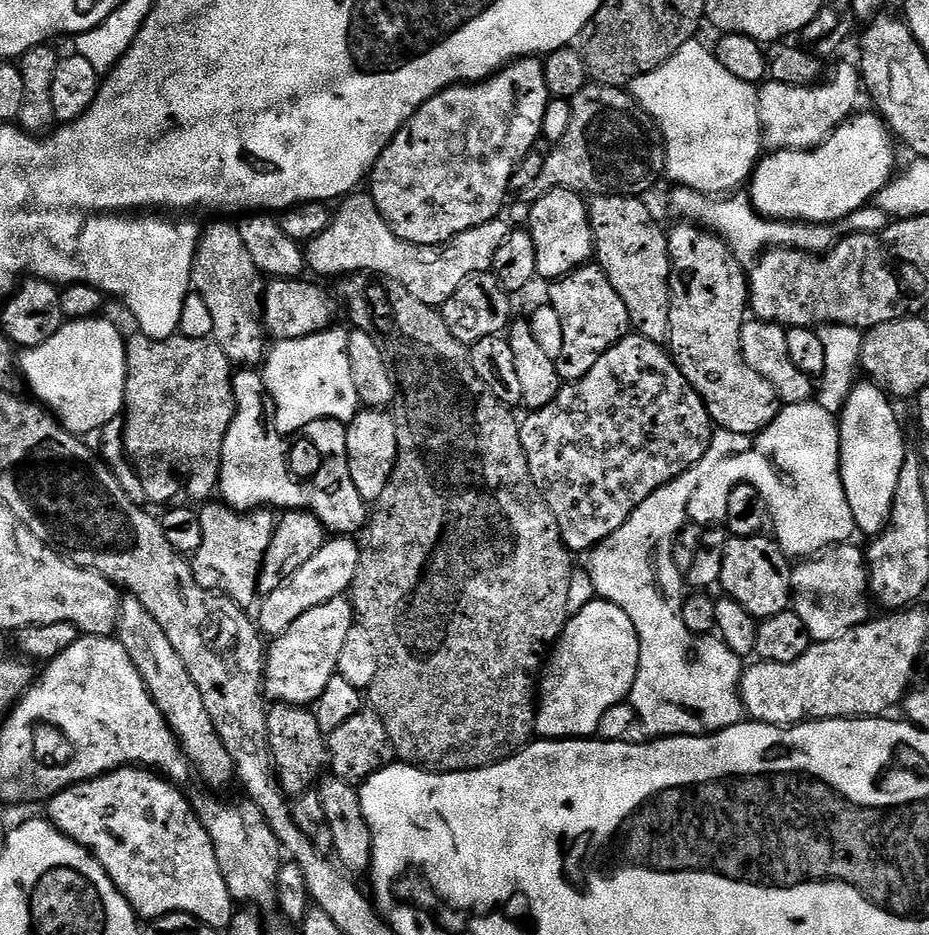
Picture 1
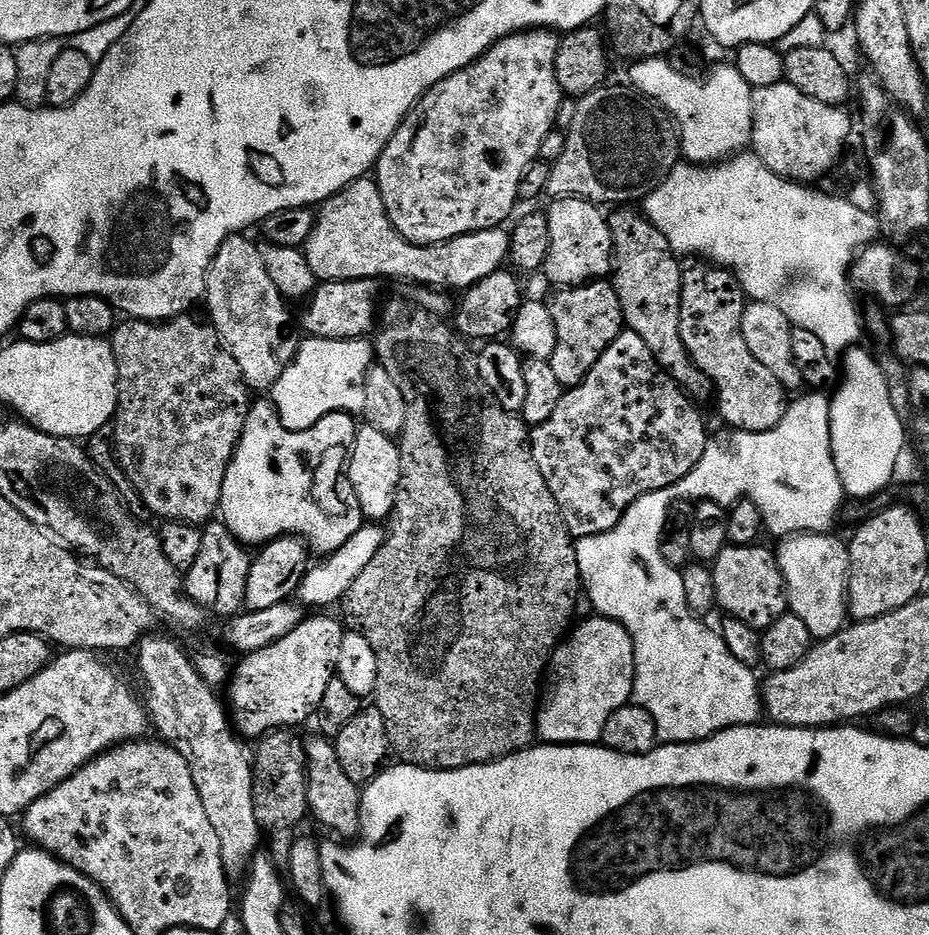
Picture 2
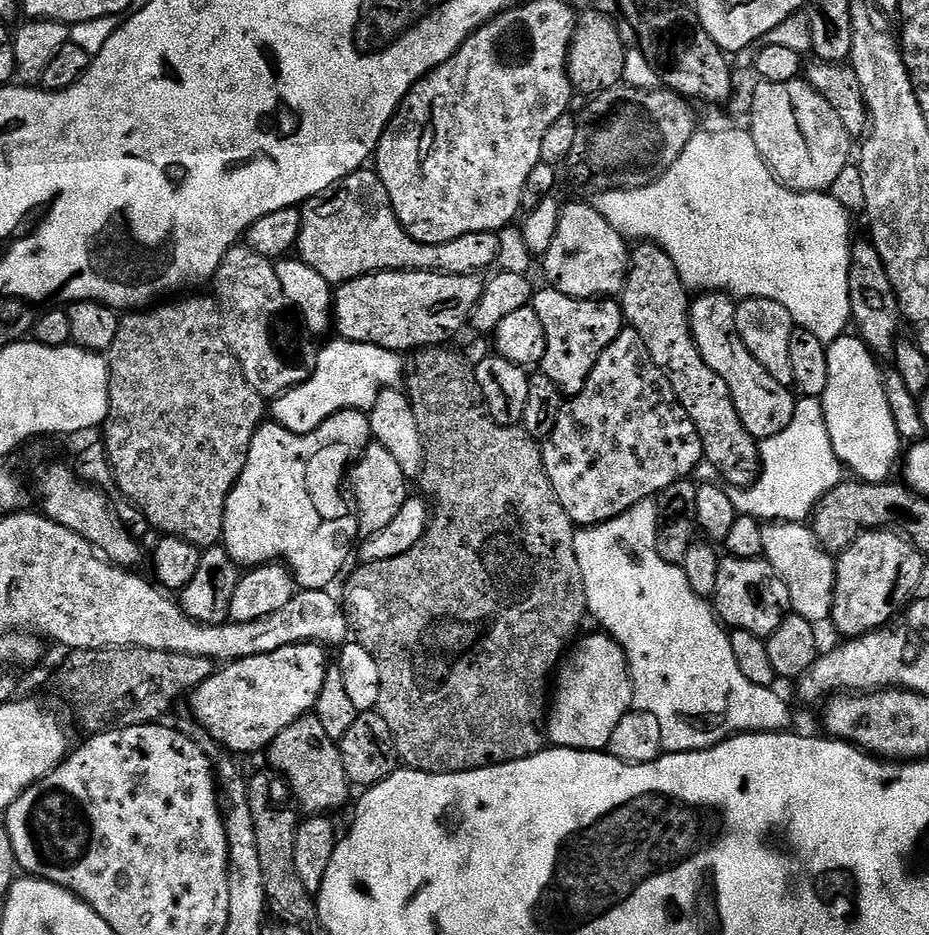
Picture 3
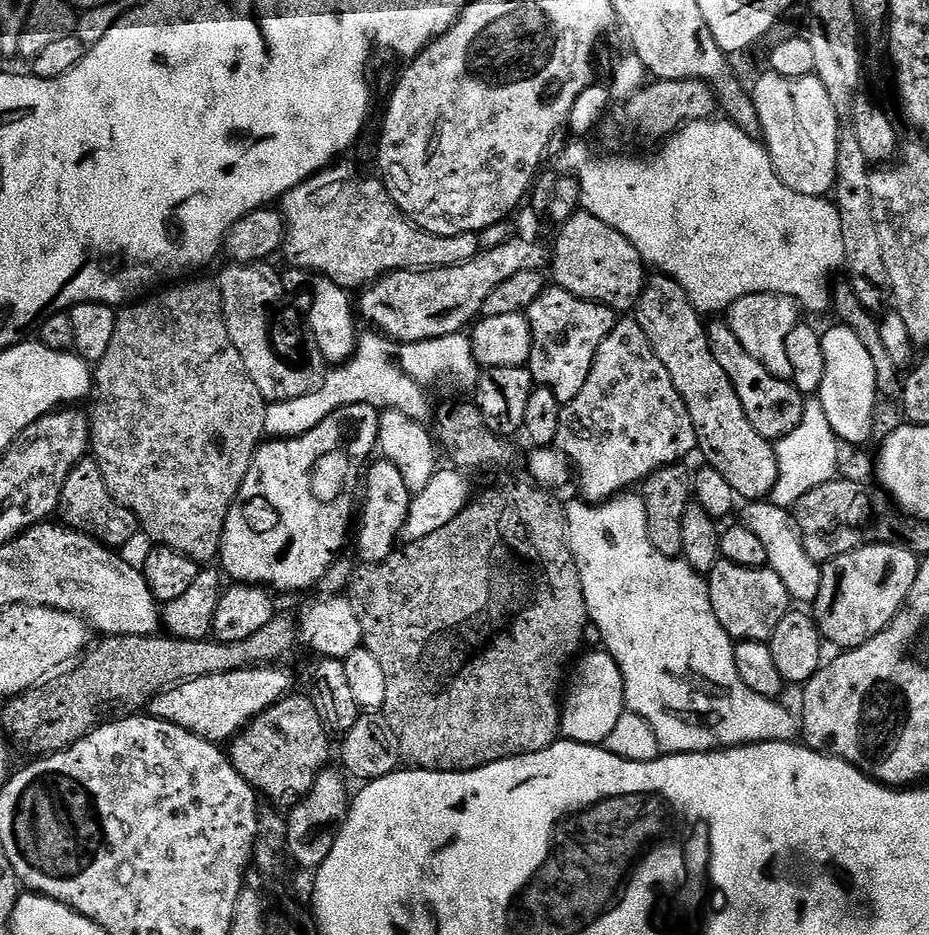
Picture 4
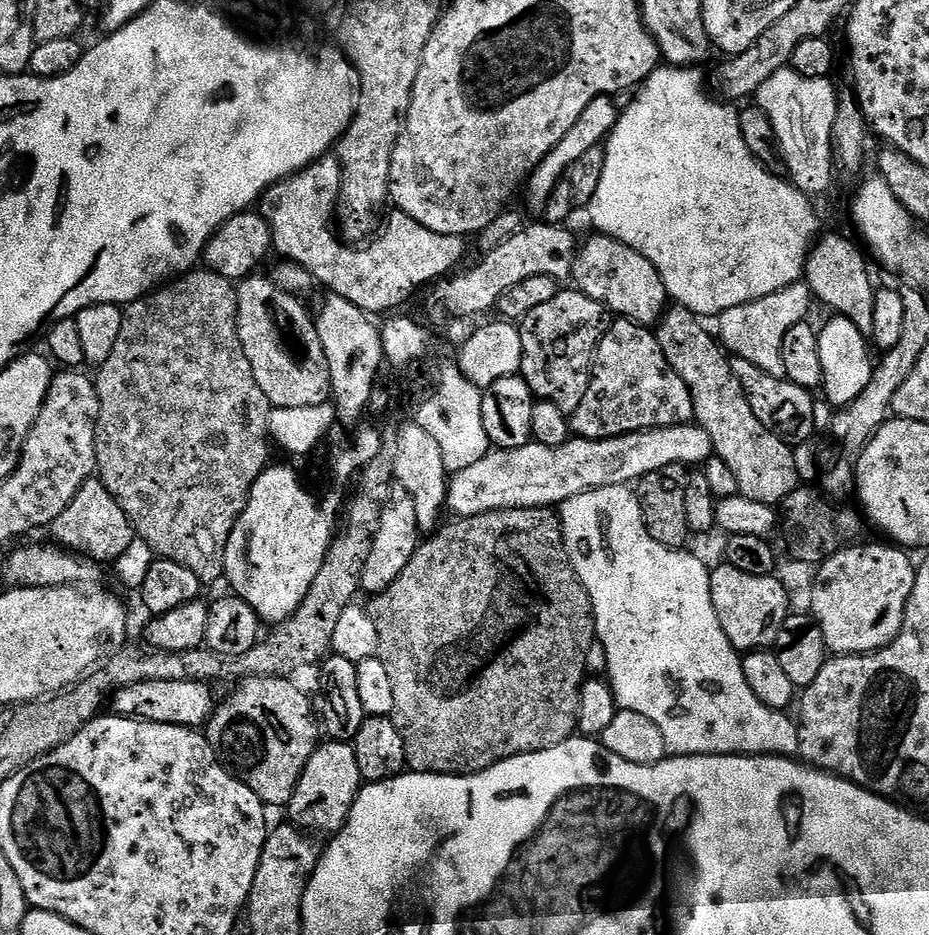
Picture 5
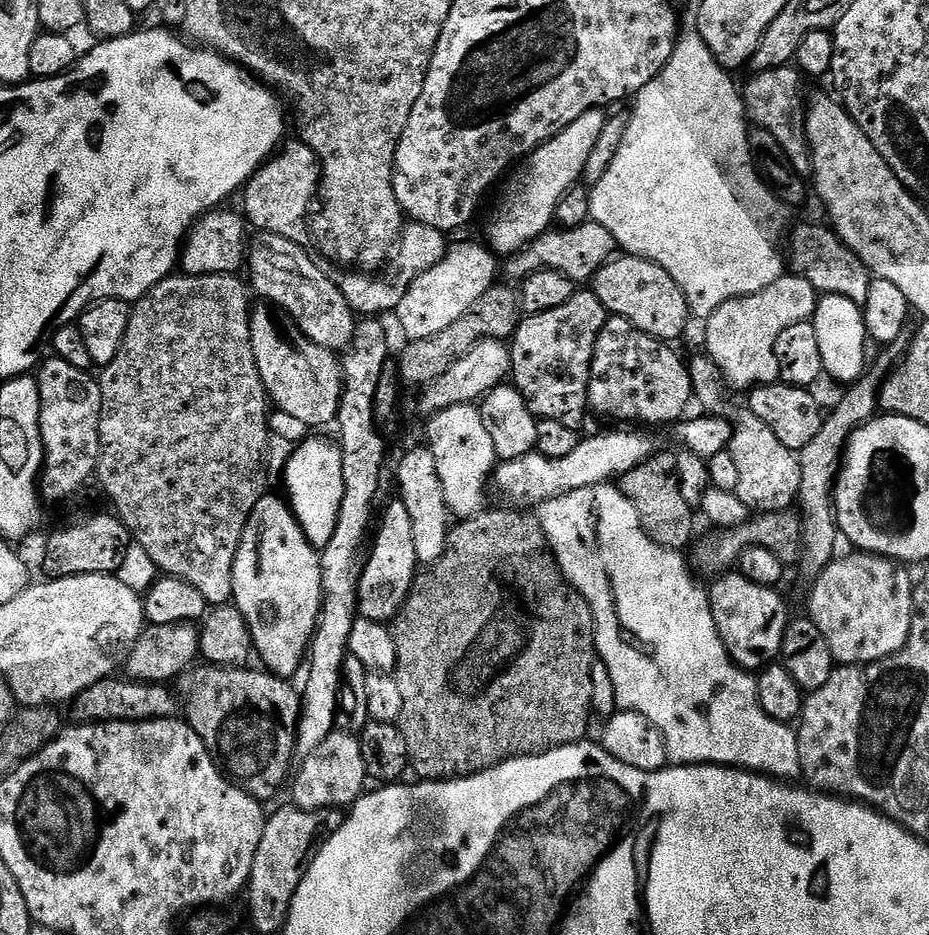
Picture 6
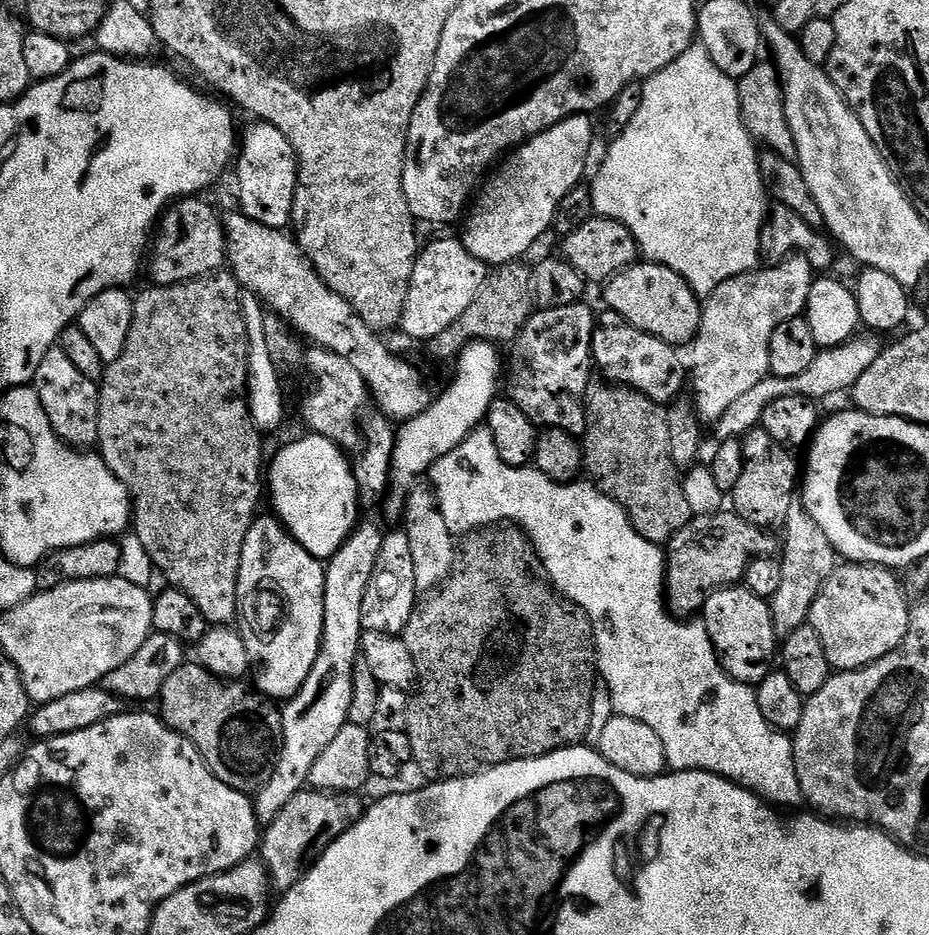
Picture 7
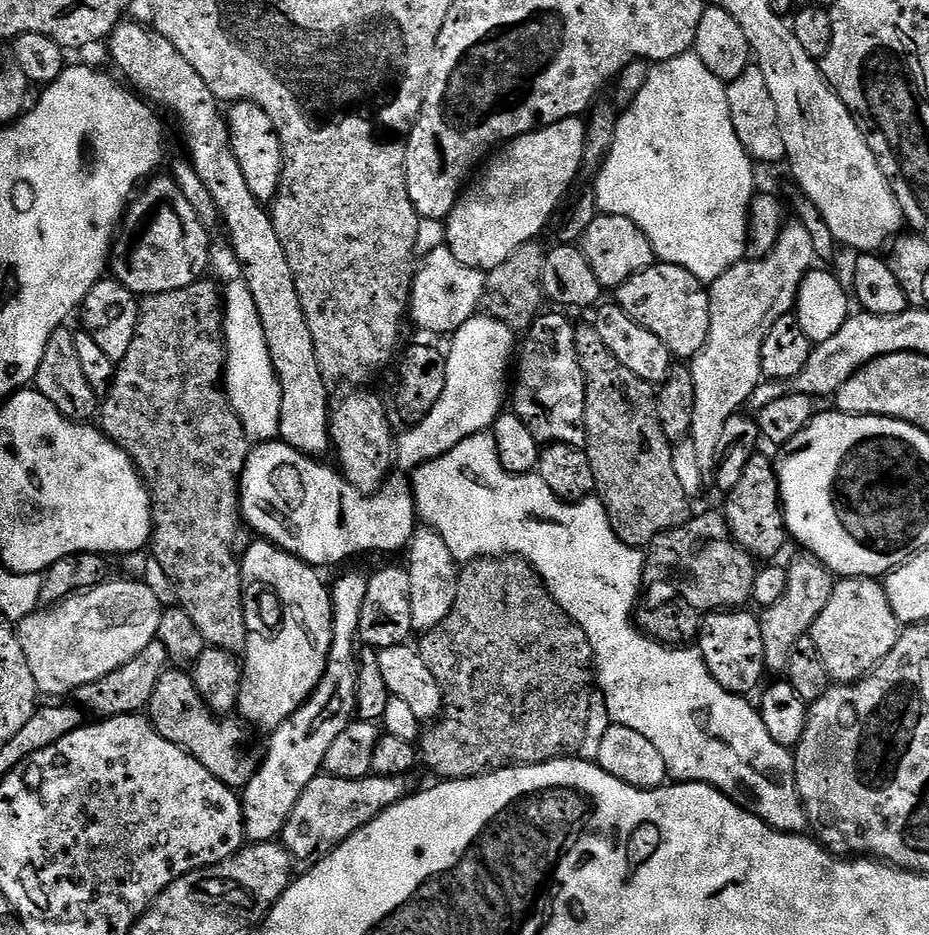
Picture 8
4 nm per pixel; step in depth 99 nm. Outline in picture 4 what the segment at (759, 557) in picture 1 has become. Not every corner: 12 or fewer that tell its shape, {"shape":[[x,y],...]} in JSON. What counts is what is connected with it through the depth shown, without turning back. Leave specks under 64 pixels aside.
{"shape":[[720,559],[707,573],[722,630],[767,640],[790,610],[771,568]]}

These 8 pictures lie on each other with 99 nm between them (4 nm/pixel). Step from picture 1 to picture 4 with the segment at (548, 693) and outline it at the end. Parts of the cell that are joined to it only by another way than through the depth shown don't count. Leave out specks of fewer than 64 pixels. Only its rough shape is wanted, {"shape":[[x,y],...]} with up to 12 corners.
{"shape":[[606,650],[575,661],[561,737],[603,745],[625,711],[618,662]]}

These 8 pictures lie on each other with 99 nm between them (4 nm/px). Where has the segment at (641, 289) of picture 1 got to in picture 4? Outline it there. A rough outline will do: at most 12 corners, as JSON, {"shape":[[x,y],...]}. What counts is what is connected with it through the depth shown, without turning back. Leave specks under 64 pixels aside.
{"shape":[[647,277],[634,309],[682,394],[703,463],[744,502],[778,482],[686,290]]}

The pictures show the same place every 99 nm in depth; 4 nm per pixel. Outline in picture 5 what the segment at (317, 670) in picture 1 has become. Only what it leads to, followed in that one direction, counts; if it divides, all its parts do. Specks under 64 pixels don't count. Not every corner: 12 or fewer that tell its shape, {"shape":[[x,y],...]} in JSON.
{"shape":[[202,680],[119,688],[122,718],[200,730],[218,703]]}

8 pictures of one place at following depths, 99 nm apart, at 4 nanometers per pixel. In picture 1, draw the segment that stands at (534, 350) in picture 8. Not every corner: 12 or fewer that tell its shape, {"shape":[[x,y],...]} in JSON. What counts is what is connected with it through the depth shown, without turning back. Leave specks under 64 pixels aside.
{"shape":[[595,263],[551,281],[561,381],[580,380],[632,323]]}

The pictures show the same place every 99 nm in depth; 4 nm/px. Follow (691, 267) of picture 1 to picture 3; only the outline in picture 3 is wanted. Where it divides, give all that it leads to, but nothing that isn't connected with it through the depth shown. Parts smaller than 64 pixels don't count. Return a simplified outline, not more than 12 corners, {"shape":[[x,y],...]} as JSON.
{"shape":[[701,292],[688,321],[756,441],[782,434],[797,397],[746,350],[737,301]]}

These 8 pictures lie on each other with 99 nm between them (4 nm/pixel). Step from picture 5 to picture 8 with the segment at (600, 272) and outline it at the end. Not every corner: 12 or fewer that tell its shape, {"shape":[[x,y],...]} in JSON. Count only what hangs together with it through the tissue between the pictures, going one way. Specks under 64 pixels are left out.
{"shape":[[657,262],[614,302],[680,362],[709,336],[705,284]]}

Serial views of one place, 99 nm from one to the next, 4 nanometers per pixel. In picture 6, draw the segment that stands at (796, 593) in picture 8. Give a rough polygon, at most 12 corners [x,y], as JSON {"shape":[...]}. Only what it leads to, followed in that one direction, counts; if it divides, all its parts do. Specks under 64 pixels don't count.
{"shape":[[909,337],[877,351],[798,454],[798,568],[837,555],[832,494],[848,440],[877,415]]}

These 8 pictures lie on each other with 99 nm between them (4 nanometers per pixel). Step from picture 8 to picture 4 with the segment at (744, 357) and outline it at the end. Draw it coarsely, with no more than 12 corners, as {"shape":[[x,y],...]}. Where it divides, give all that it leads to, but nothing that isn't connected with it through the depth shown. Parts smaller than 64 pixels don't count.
{"shape":[[773,292],[734,302],[726,319],[746,354],[791,380],[786,338],[801,319]]}

